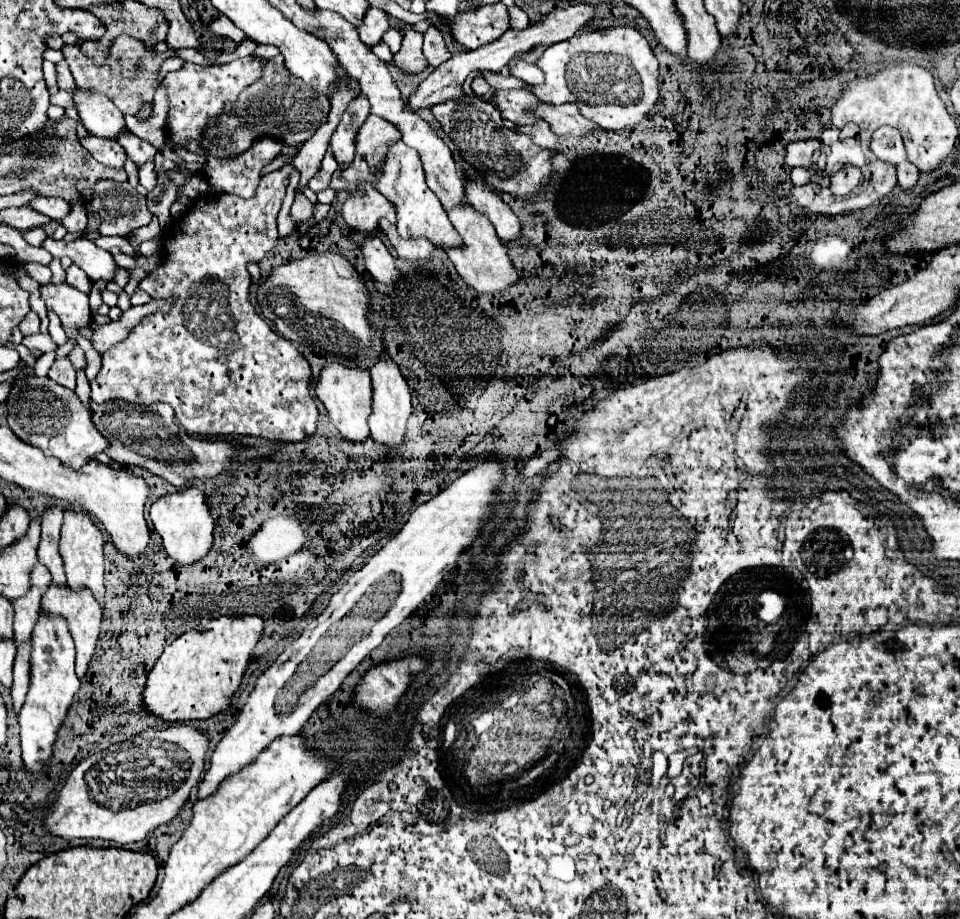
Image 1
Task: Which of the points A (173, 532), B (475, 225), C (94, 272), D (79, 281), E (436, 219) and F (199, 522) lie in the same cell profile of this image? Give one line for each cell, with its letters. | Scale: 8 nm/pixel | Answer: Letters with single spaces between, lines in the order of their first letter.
A F
B
C
D
E

